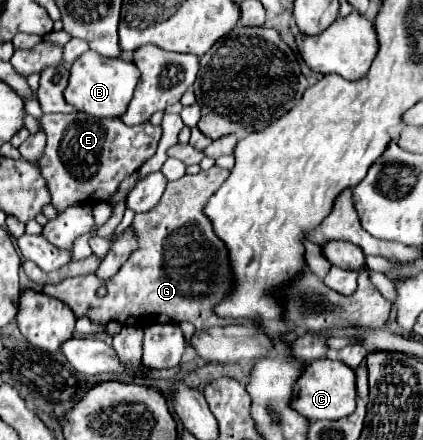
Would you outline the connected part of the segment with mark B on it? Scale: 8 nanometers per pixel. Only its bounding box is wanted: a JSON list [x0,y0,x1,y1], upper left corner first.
[64,50,140,118]

